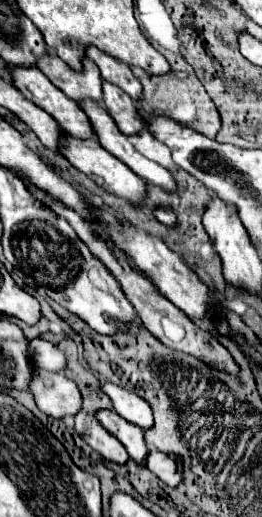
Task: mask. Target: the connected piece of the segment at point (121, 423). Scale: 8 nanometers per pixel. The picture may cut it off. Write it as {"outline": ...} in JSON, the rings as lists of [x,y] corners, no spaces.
{"outline":[[[96,410],[94,412],[96,420],[108,430],[112,432],[112,436],[116,436],[124,448],[128,450],[128,454],[136,460],[136,462],[142,462],[144,464],[144,458],[148,454],[148,448],[144,444],[144,438],[142,438],[142,430],[130,422],[126,422],[124,418],[120,418],[114,410]]]}

